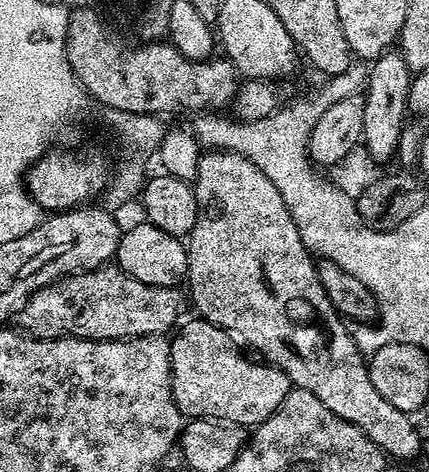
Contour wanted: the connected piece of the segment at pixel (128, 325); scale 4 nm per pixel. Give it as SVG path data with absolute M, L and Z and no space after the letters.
M108 263L100 265L98 269L62 277L61 280L38 289L23 309L18 310L17 322L19 321L18 328L24 334L38 337L40 341L54 341L57 337L80 337L82 341L122 341L129 337L170 334L184 316L183 301L185 305L185 293L182 288L146 285L121 271L118 265Z

